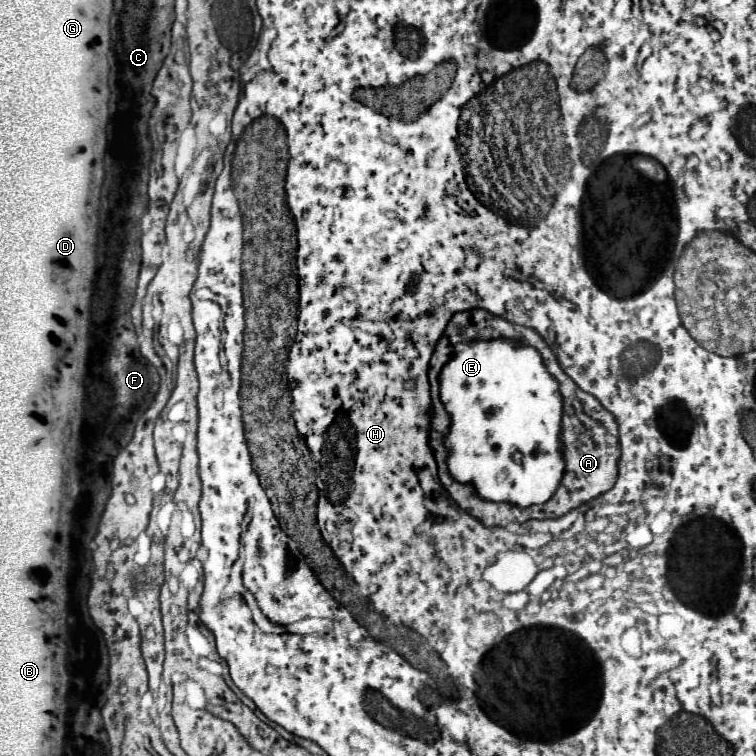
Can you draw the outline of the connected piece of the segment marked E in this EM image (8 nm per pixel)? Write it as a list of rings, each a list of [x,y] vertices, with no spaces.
[[[474,339],[454,345],[452,357],[438,373],[440,401],[450,415],[450,429],[444,435],[450,477],[462,485],[474,485],[484,501],[512,503],[518,507],[542,505],[558,489],[564,477],[562,453],[562,393],[560,383],[548,373],[542,355],[526,341]]]

